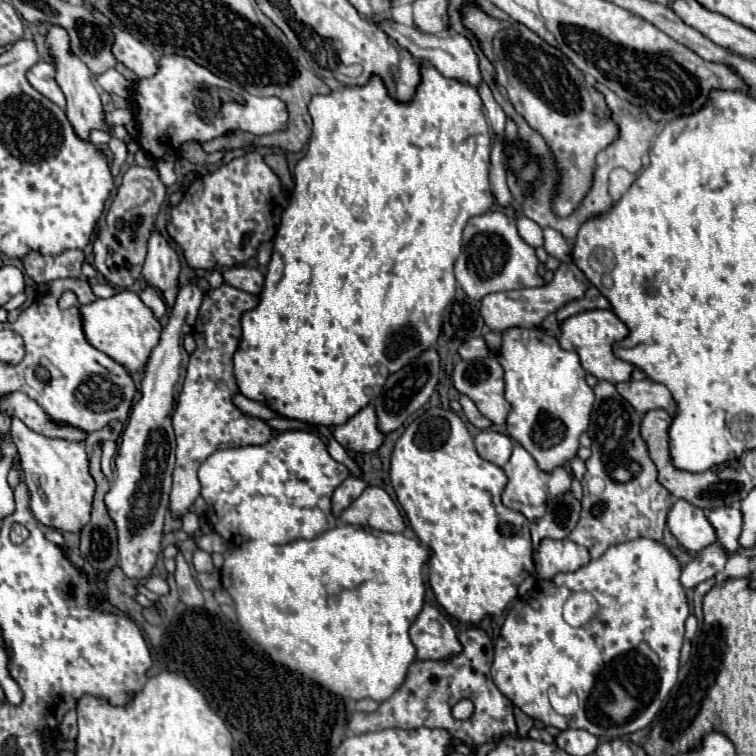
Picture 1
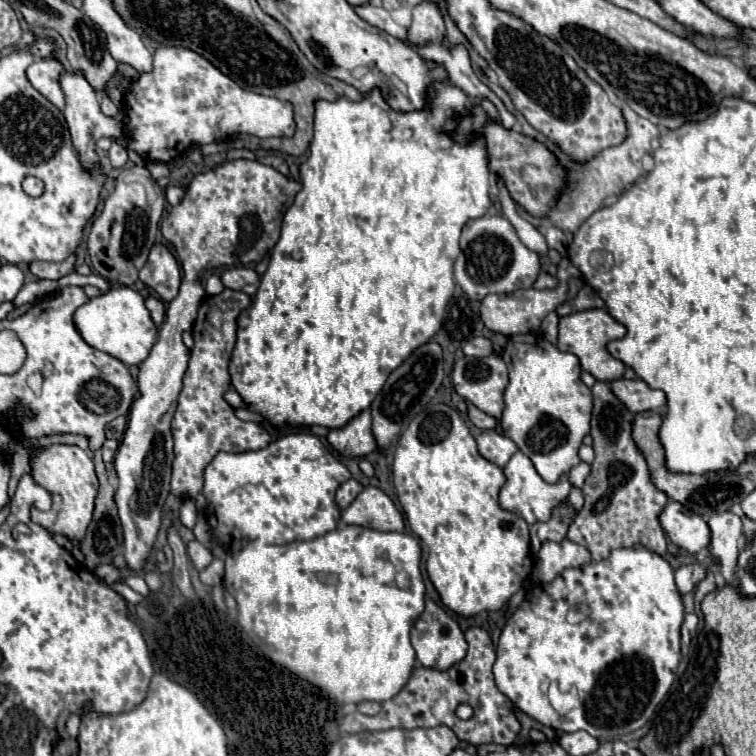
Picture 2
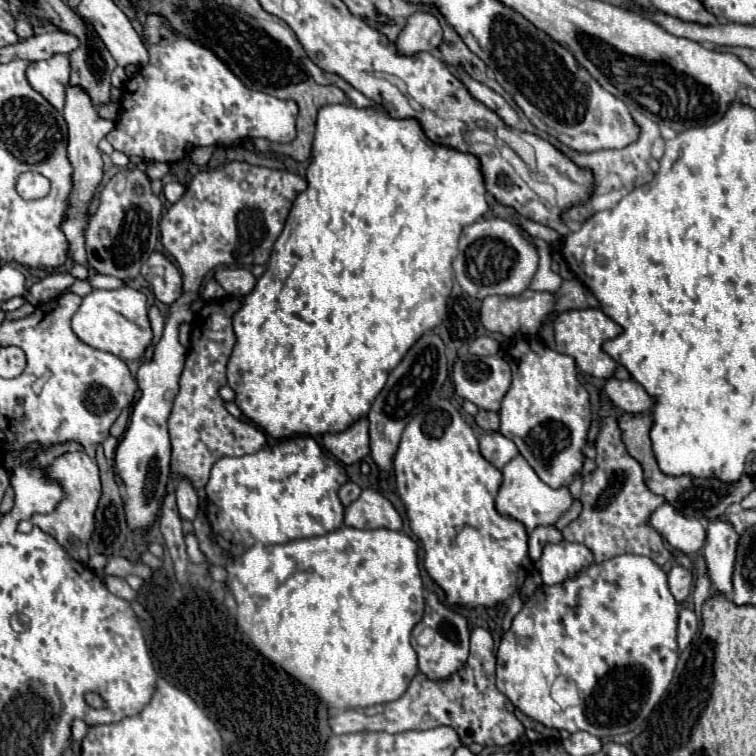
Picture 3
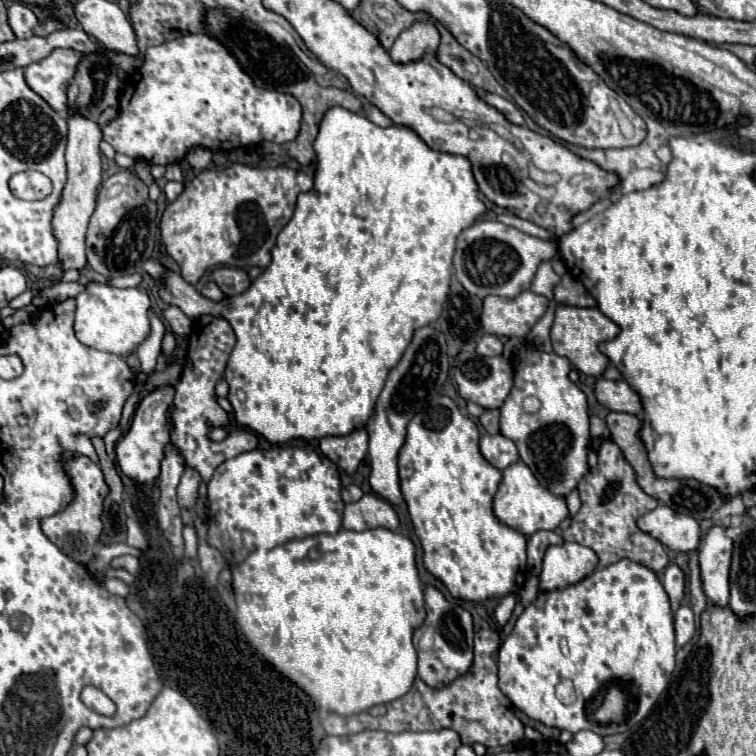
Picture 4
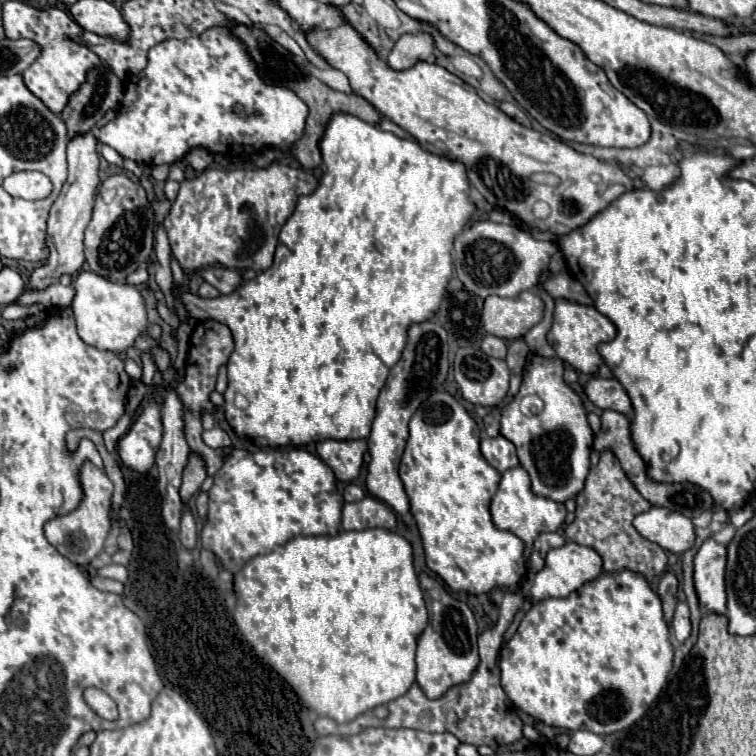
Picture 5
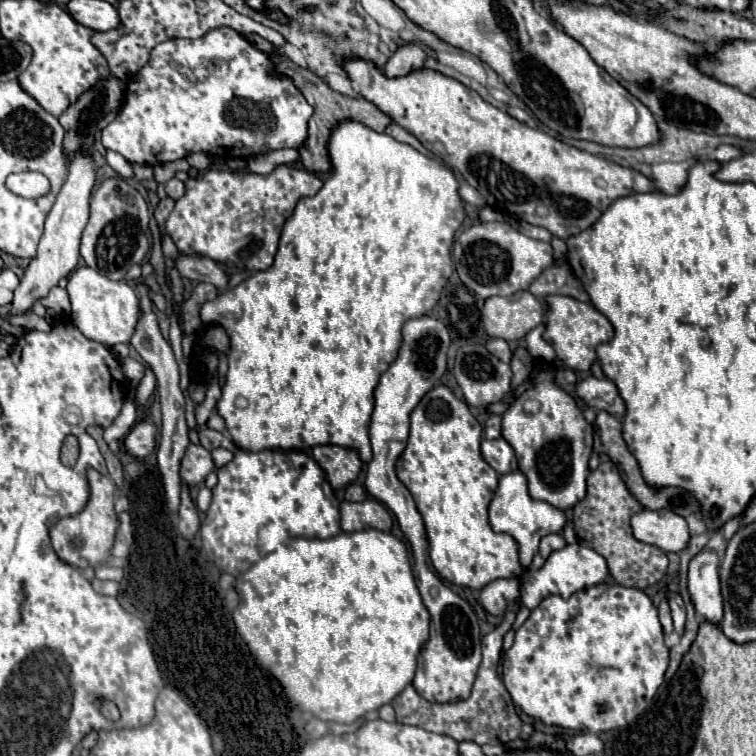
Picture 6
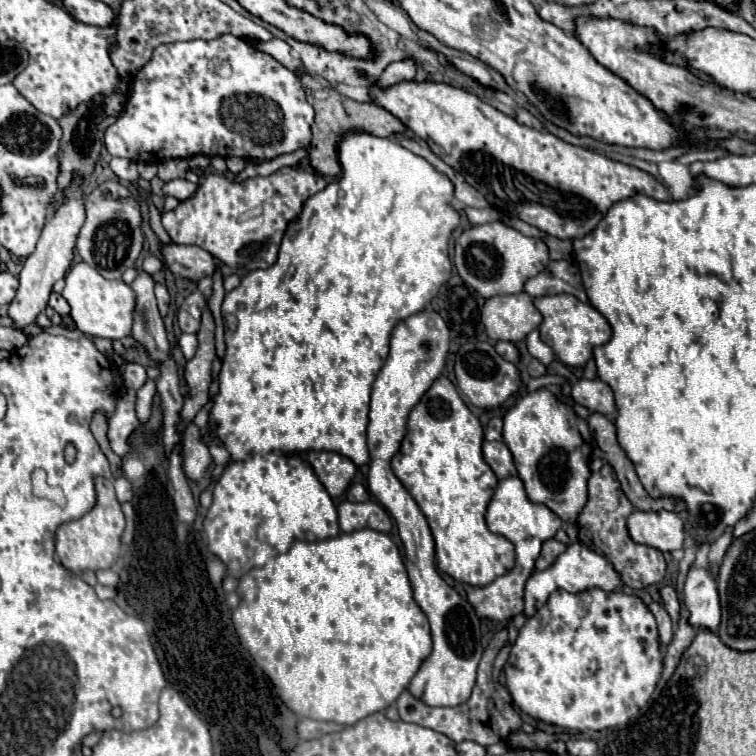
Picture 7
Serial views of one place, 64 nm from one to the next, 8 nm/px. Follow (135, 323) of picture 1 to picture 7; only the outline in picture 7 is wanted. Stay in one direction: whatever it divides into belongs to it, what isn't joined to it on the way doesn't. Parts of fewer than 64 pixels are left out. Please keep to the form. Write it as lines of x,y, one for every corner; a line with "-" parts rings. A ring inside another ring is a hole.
78,262
66,274
66,286
62,290
62,296
68,300
72,308
70,316
80,332
108,340
122,340
130,336
136,296
134,290
122,280
106,280
86,262

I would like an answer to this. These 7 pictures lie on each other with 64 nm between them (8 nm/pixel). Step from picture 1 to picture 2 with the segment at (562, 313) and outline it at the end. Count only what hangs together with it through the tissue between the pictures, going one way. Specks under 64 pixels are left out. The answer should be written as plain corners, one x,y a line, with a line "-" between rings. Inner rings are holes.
588,284
580,288
580,294
570,300
570,302
564,302
564,306
560,306
556,312
558,316
566,316
566,314
572,314
572,312
580,312
580,310
592,310
592,308
604,308
604,300
596,294
594,288
590,288

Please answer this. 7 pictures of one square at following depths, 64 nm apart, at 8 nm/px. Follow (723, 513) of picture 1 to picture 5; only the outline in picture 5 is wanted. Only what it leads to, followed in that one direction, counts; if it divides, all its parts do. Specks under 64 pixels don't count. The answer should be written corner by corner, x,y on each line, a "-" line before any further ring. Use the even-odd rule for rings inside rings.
708,538
694,558
694,584
700,604
716,614
726,612
726,556
728,546

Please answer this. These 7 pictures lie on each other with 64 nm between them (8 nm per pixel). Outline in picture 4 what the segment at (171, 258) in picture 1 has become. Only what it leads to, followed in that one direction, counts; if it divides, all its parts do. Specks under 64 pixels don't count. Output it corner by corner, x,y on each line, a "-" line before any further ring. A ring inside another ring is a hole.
342,106
328,108
320,122
320,132
314,140
314,152
316,152
316,170
314,170
314,186
310,192
304,192
298,196
294,216
290,222
282,228
282,232
276,238
276,246
272,248
272,262
270,266
250,284
250,288
226,302
212,302
196,292
194,286
184,282
184,278
172,270
168,270
160,260
150,258
144,264
144,272
150,274
150,278
158,284
158,296
172,306
178,306
188,318
195,319
200,314
216,314
224,316
236,334
236,346
230,354
228,368
226,368
226,382
230,386
230,404
234,406
234,418
236,424
248,426
256,434
264,436
272,444
284,444
292,440
320,440
324,436
344,436
350,434
354,428
360,428
370,418
376,398
380,396
388,372
398,364
404,350
408,348
414,330
432,324
440,318
444,302
450,292
450,276
452,276
452,256
456,250
456,238
458,234
474,224
478,216
486,212
484,202
480,200
480,190
472,174
472,164
466,156
446,154
432,150
412,128
408,126
388,126
380,128
374,122
370,122
364,114
350,112

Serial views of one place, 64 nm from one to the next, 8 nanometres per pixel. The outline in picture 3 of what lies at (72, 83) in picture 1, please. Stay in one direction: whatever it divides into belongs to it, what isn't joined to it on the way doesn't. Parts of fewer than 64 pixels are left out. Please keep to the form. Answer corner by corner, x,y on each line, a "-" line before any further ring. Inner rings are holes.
66,84
66,106
62,112
66,124
68,124
68,158
74,166
74,192
70,196
70,208
66,212
66,222
64,222
64,234
70,242
70,252
68,256
76,264
86,264
86,248
84,248
84,228
86,228
86,216
88,216
88,204
94,196
96,186
102,180
102,158
98,152
98,142
114,130
112,120
104,120
98,116
88,92
82,86
72,86

